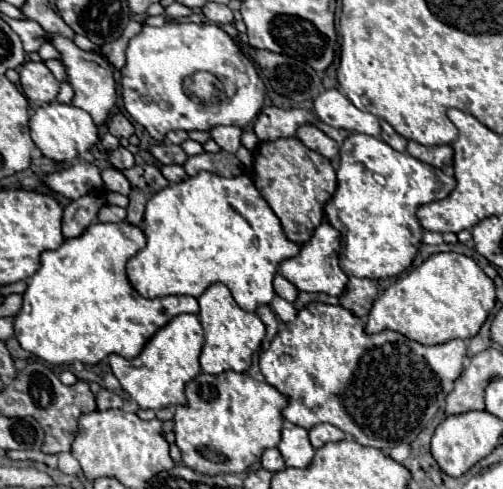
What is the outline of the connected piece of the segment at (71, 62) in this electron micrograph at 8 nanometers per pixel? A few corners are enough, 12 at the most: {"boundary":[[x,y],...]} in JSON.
{"boundary":[[51,36],[73,86],[73,106],[107,122],[117,88],[99,52]]}

